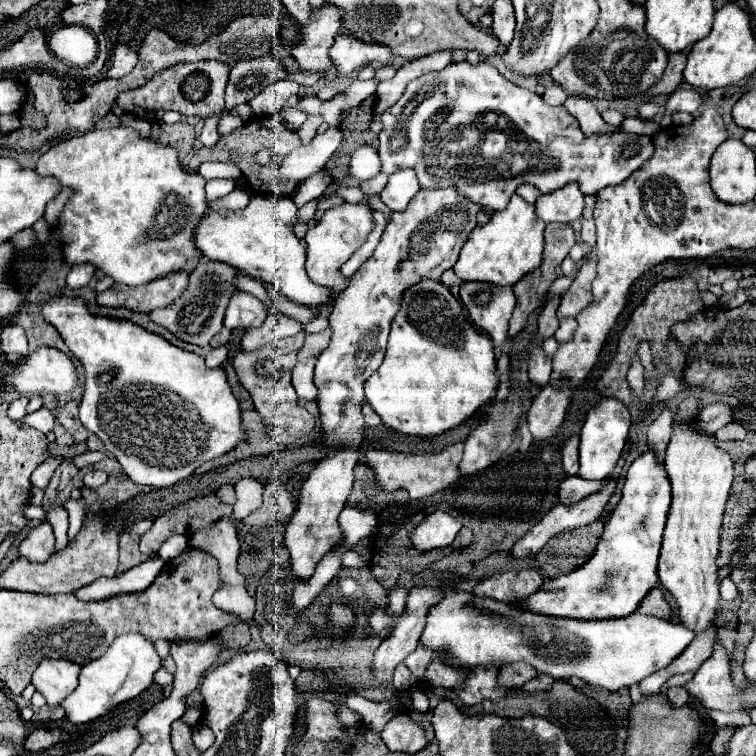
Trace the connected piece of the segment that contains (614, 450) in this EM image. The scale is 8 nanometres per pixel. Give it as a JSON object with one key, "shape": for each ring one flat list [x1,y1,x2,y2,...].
{"shape":[[604,396,586,416,586,422,582,426,580,434,580,472,578,476,584,480,604,480,616,462,620,460,620,454,626,446,626,438,632,426,630,410,612,396]]}

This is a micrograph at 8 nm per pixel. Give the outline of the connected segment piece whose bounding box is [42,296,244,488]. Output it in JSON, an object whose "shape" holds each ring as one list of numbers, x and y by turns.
{"shape":[[60,296,48,300,42,304,42,316,60,332,68,350,84,368,84,394,78,408,82,426,102,440,130,482,168,488,188,478,200,464,224,456,244,440,242,410,222,368,208,368,202,356,180,350,132,322,92,316,80,298]]}

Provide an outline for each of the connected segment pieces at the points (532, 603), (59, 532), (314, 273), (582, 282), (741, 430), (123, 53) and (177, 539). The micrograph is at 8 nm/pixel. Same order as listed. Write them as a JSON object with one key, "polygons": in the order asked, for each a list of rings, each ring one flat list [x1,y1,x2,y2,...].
{"polygons":[[[646,450,628,468,626,482,622,488,622,498,616,504,616,508,610,512,612,516,608,516,604,524,604,532,590,560,570,574,546,578,540,592,534,592,532,596,524,600,518,600,514,606,524,612,534,612,534,614,550,616,550,618,572,618,572,620,612,620,612,618,622,618,636,612,644,596,658,582,658,574,656,574,658,554,660,554,660,542,662,542,666,516,670,510,670,500,672,500,672,490,670,490,670,478,666,474,666,468,664,464,658,462,654,450]],[[52,502,44,504,46,510,46,518,48,522,54,526,54,534,56,534,56,552,60,552,66,544,68,544,68,512,62,506,56,506]],[[340,204,322,216,322,220,306,232,306,244,308,244,308,260,306,260,306,274,314,284,322,284,330,288,330,292,336,296,348,286,348,280,340,274,340,266,360,248,360,244,366,240,368,232,372,230,372,208,364,204]],[[590,254,588,262,582,264,576,280,572,282,572,286,562,294,562,302,558,308,558,318,564,316,576,316,584,304,590,304,592,300,592,292,590,292,590,280,596,276,596,256]],[[738,422,726,424,724,428,720,428,720,432,716,432,718,440,742,440,746,436,746,428]],[[118,46,114,50,114,58,112,58,112,66,108,70,108,76,122,78,134,70,136,62,138,62,138,54,134,50,130,50,128,46]],[[170,536,170,538,162,544,158,556,160,556,164,562,168,562,168,560,174,560,176,556,180,556,186,548,188,548,188,540,186,540,184,536]]]}

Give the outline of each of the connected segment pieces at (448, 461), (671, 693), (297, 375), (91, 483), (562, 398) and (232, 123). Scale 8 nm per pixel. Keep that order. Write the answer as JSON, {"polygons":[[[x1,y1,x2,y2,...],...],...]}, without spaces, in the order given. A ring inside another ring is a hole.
{"polygons":[[[458,442,440,454,396,454,396,452,372,448,366,450,366,458,368,458,368,466,374,470,376,482,380,486,378,490,384,492,406,490,412,500,422,500,446,490,450,484,454,484,460,478,458,464,462,460,462,446,464,444]],[[672,686,672,688,668,688,666,696,668,696,670,704,678,706,678,708,684,706,688,702,688,698,690,698,690,694,688,694,688,690,684,686]],[[310,358,308,362,296,362,296,366,292,368,292,386,296,388,298,398,304,400,318,398,318,388,314,384,314,366,316,358]],[[90,470,82,480,84,480,84,484,88,488,98,488,98,486,102,486,108,480,108,474,102,472,102,470]],[[544,386,540,394,532,400,532,406,528,410,528,428,536,444,548,442,558,434,570,402,568,396,568,388,552,390,552,386]],[[226,112,222,118,220,118,220,124,218,124,218,132,220,134,230,134,232,130,236,130,240,124,244,124,244,120,240,116,236,116,234,112]]]}

